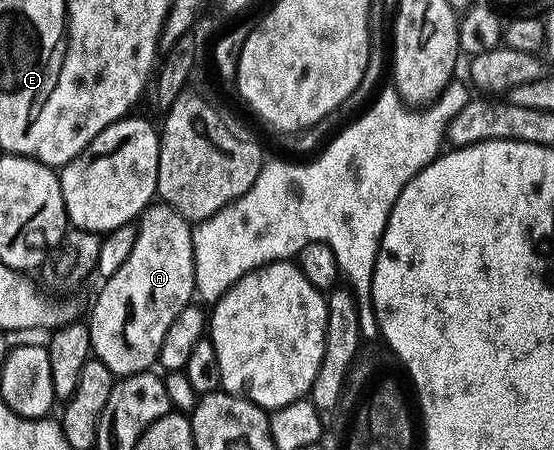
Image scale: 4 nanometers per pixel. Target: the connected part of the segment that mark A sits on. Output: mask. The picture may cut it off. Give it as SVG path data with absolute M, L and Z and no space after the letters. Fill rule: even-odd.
M152 203L139 214L135 230L133 252L121 263L118 271L102 282L95 306L91 309L91 352L116 378L131 373L146 373L158 362L159 348L165 331L185 306L192 304L195 292L195 264L193 263L192 222L185 220L177 210L162 203Z

